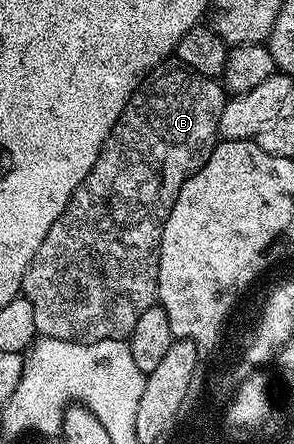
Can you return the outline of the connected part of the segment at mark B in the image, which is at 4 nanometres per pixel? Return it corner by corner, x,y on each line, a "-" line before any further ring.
161,64
150,71
141,82
140,86
130,96
122,116
114,124
110,136
102,144
102,152
98,152
98,160
94,168
82,180
82,184
72,193
72,199
66,204
62,216
54,220
50,232
46,232
46,240
34,252
34,260
30,260
30,268
26,268
26,276
22,287
22,297
34,304
34,328
41,338
53,338
54,340
66,340
67,342
97,342
98,340
127,339
131,335
134,324
138,324
138,316
146,312
146,308
157,305
156,289
158,288
158,264
160,263
160,241
162,240
162,228
170,216
170,208
174,208
174,200
186,184
186,180
206,160
210,160
210,152
215,148
220,129
218,120
222,116
222,108
226,101
226,91
215,78
207,78
201,74
195,74
193,70
187,70
179,64

